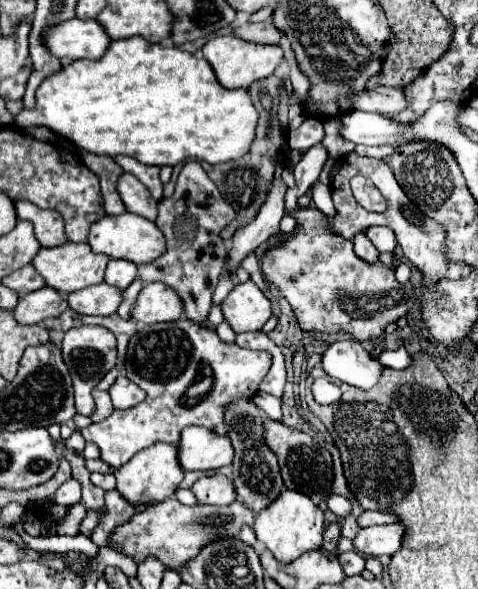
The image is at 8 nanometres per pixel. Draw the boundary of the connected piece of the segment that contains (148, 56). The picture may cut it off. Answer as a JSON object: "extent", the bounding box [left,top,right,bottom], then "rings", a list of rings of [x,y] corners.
{"extent":[16,36,258,166],"rings":[[[132,36],[128,40],[112,40],[106,54],[98,60],[72,60],[70,64],[62,66],[62,70],[58,70],[56,74],[48,76],[36,90],[36,106],[32,110],[24,108],[18,116],[16,116],[16,122],[26,128],[26,126],[46,126],[48,130],[52,130],[54,134],[70,140],[76,148],[80,150],[86,150],[90,154],[96,154],[96,156],[110,156],[110,158],[116,158],[116,156],[130,156],[130,158],[136,158],[138,162],[142,164],[152,164],[152,166],[174,166],[178,162],[184,162],[184,160],[206,160],[208,164],[220,164],[220,162],[228,162],[228,160],[236,160],[240,156],[244,156],[248,150],[250,150],[250,144],[254,140],[254,134],[256,134],[256,124],[258,124],[258,112],[250,100],[250,94],[248,90],[224,90],[210,64],[204,60],[204,58],[194,58],[190,52],[182,52],[182,50],[176,50],[174,46],[172,48],[162,48],[160,44],[150,44],[146,42],[144,38],[140,36]]]}

